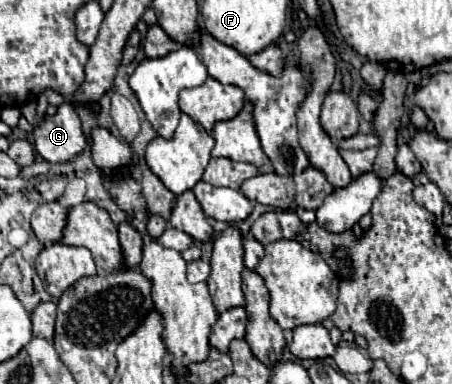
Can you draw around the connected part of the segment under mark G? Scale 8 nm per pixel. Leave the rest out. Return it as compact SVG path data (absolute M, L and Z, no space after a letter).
M64 101L54 115L34 127L34 147L50 163L66 163L86 147L86 137L72 103Z

